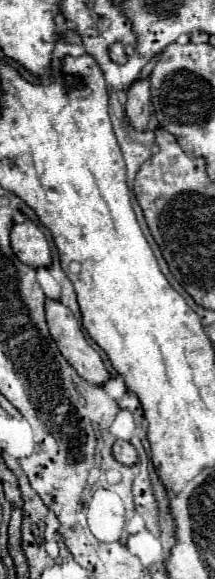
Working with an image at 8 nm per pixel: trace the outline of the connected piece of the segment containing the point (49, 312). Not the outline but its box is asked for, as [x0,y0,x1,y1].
[46,300,110,386]

